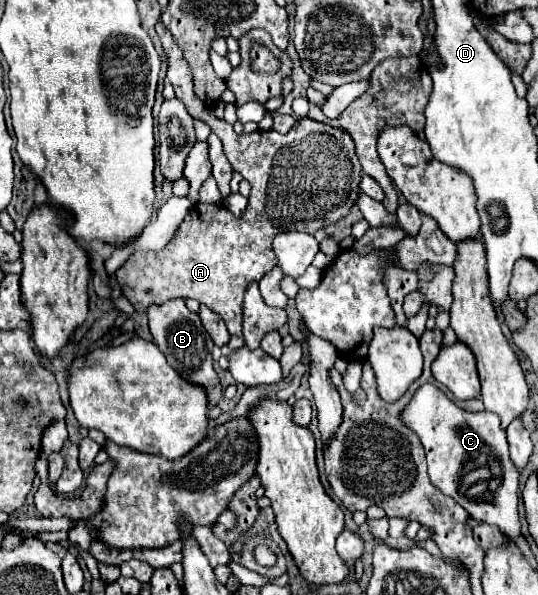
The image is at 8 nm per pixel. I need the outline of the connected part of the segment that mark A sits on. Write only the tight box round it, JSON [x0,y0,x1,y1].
[115,19,361,335]

